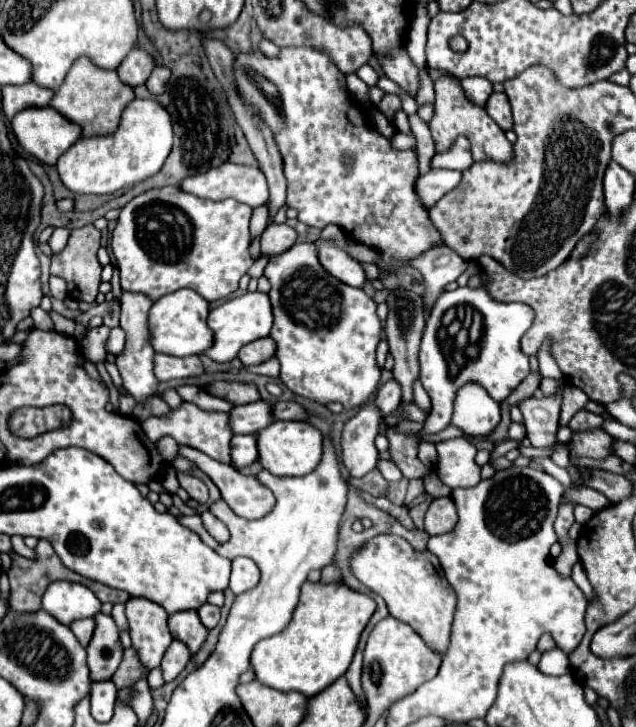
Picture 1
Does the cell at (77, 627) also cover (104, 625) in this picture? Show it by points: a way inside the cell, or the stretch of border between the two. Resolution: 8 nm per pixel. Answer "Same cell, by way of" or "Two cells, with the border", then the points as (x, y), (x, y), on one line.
Two cells, with the border (86, 647), (89, 645), (89, 642), (93, 637), (93, 632), (95, 629), (95, 620), (93, 620), (93, 617)

